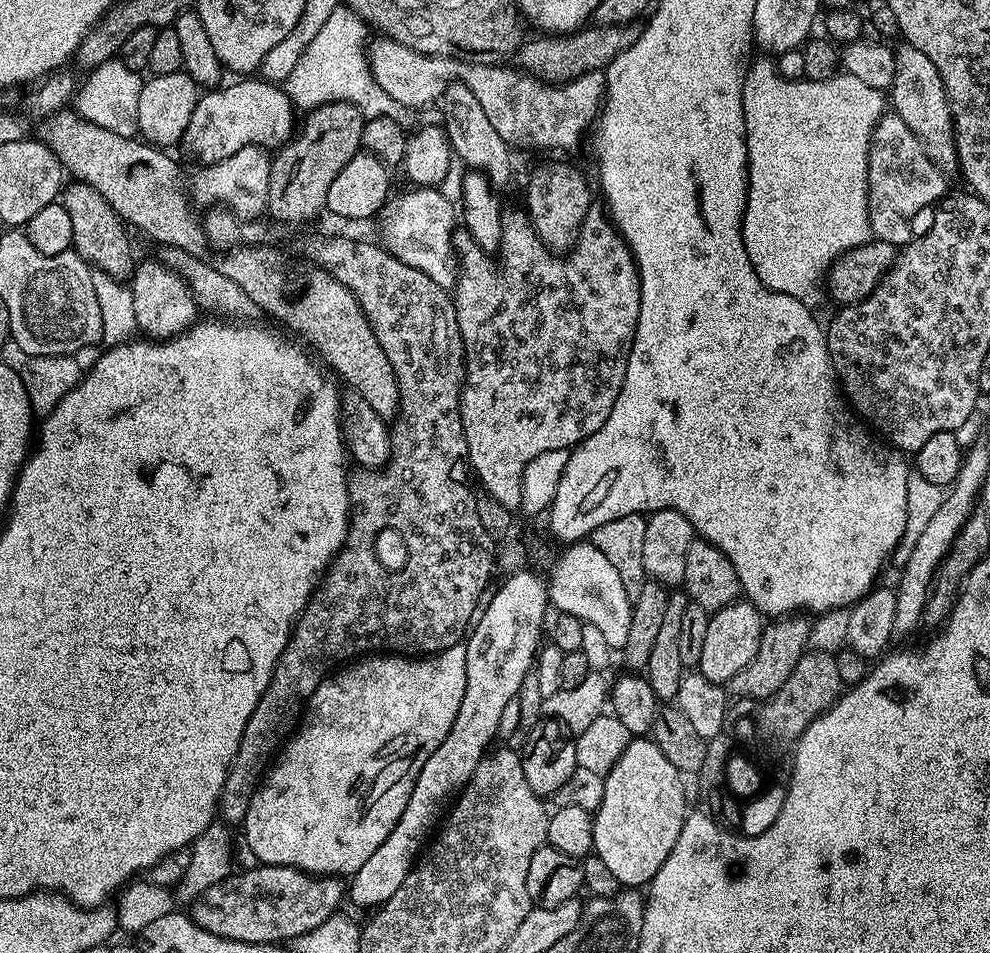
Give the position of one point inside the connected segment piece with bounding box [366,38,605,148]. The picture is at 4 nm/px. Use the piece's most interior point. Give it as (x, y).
(525, 110)

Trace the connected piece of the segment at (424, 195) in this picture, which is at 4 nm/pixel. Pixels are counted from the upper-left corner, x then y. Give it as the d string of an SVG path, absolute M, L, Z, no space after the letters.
M416 186L411 190L413 192L402 193L397 198L396 205L394 200L391 207L383 213L384 225L380 228L381 234L384 235L383 247L394 258L406 262L406 266L414 266L422 270L426 278L434 278L438 286L451 289L458 275L458 257L454 251L454 233L458 228L457 205L455 208L436 186Z

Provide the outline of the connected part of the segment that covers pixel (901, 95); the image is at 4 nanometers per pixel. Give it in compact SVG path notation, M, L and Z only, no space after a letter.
M911 46L897 47L896 54L896 78L892 81L890 89L890 104L894 107L895 115L910 126L910 130L920 141L926 150L926 154L940 171L951 174L958 168L958 136L954 131L952 119L952 105L948 103L948 92L944 89L942 78L938 74L938 66L922 54L922 50Z

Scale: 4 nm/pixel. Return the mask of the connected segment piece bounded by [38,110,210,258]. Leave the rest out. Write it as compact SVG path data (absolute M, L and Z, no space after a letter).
M75 110L54 112L42 124L39 139L59 158L65 173L72 175L73 172L77 181L94 186L127 225L188 256L204 258L209 255L204 221L198 212L196 216L186 176L184 180L179 166L164 153L167 151L163 147L112 133L84 120Z

